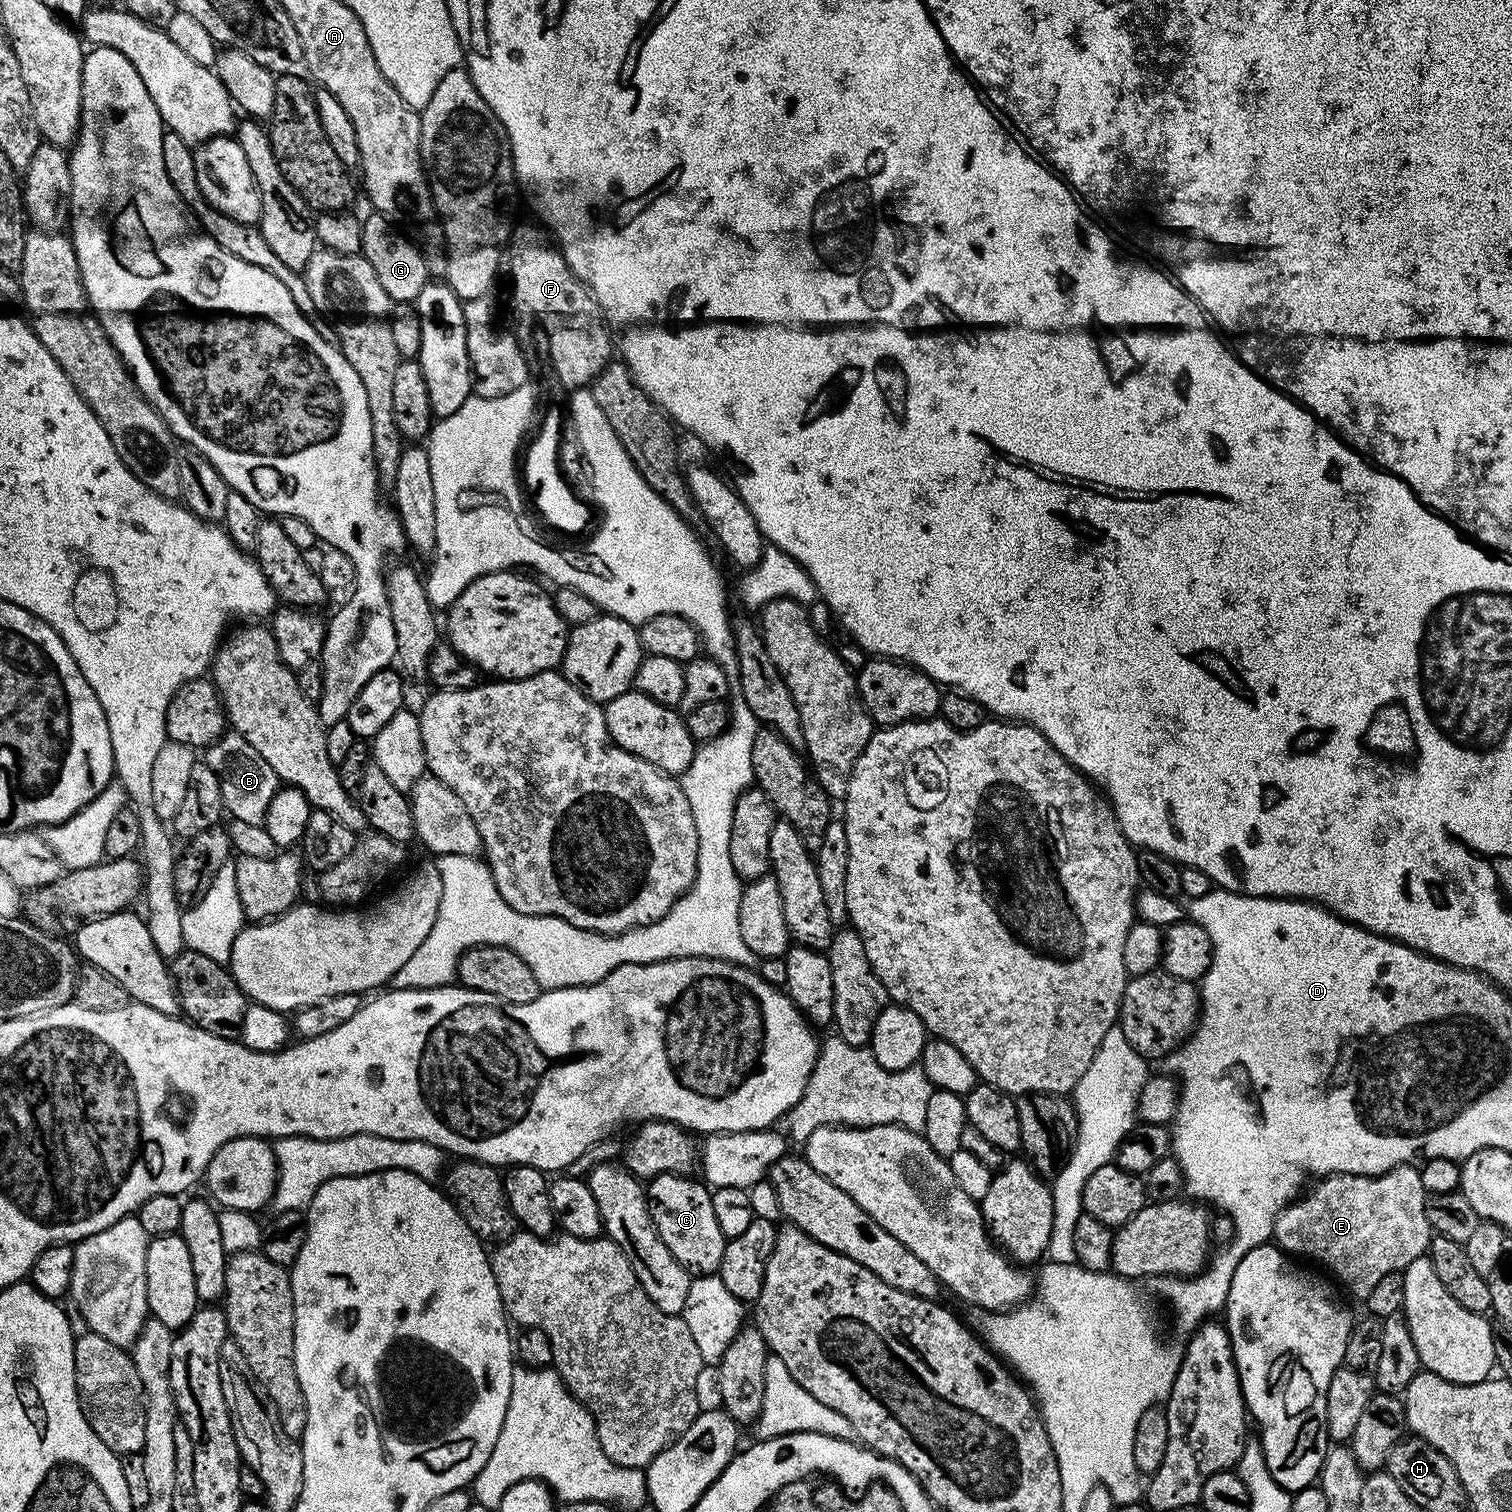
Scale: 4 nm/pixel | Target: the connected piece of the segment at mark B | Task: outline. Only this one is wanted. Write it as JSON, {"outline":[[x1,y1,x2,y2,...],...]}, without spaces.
{"outline":[[233,732,225,733,208,746,204,752,206,763,219,778,222,786,223,806,231,819,247,822,251,825,262,826,269,810,269,803,276,796,280,788,280,781,270,762,263,758,250,742,246,742,241,735]]}

